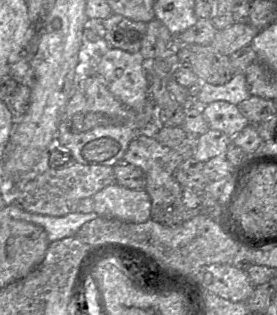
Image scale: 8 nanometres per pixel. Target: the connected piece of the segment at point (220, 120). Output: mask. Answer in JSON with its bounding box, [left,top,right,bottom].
[203,101,251,137]

